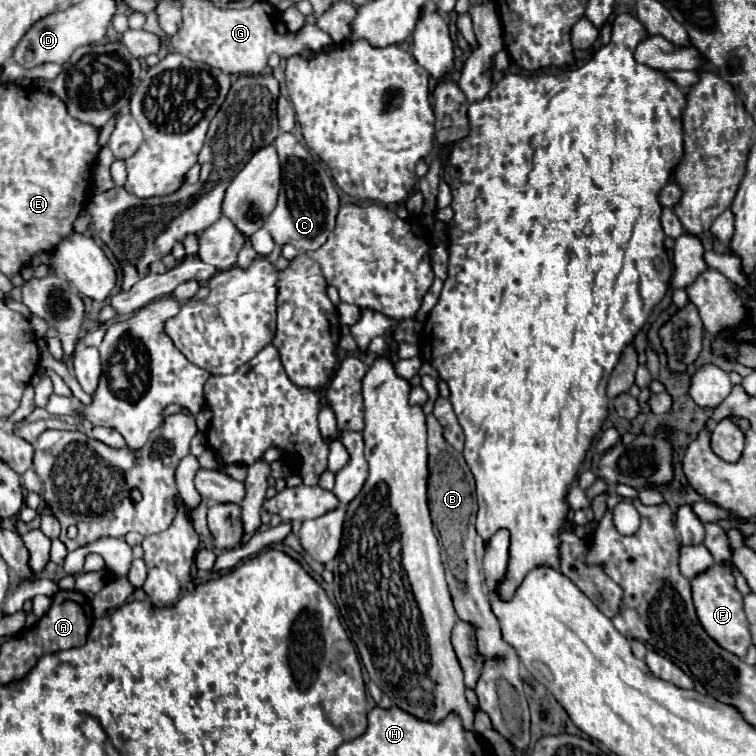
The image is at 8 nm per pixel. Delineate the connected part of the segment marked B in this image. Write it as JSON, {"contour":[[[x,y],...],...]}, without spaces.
{"contour":[[[433,414],[427,416],[427,446],[429,446],[429,508],[433,530],[441,546],[441,558],[447,572],[447,584],[451,590],[453,606],[457,618],[475,628],[477,650],[483,658],[483,672],[477,680],[475,694],[479,698],[479,708],[485,710],[493,722],[493,728],[501,732],[519,752],[525,752],[529,744],[529,706],[523,694],[523,680],[519,674],[519,658],[515,650],[501,640],[499,622],[489,608],[487,590],[483,586],[481,566],[477,562],[477,498],[475,498],[475,480],[473,474],[453,446],[443,438],[443,428]]]}

